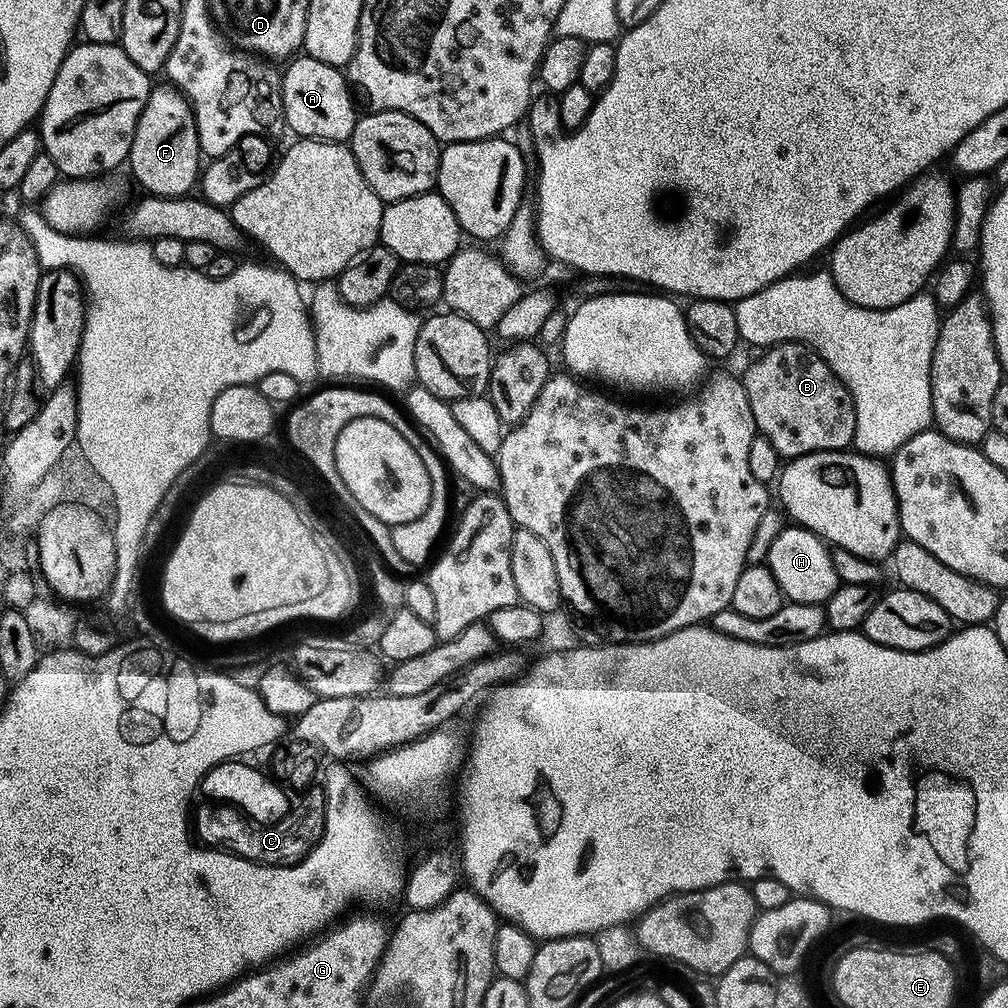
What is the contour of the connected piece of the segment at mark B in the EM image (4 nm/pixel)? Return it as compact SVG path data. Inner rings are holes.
M785 342L765 352L768 353L754 361L748 373L742 376L757 433L770 438L774 450L778 450L782 458L847 449L854 438L856 411L852 395L838 374L807 346L795 348Z

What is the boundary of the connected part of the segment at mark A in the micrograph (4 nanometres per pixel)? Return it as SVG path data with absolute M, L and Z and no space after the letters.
M307 54L297 55L289 59L287 64L288 69L283 69L280 77L285 125L289 129L292 127L297 132L295 135L300 138L333 142L351 141L358 111L356 112L354 93L345 73L326 62L318 62L318 58Z

